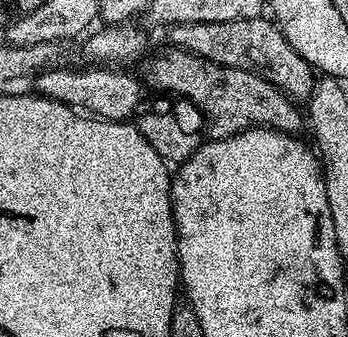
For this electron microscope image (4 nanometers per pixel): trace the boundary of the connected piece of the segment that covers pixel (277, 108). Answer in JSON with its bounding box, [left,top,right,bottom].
[144,47,302,140]

